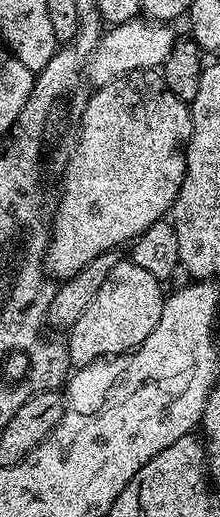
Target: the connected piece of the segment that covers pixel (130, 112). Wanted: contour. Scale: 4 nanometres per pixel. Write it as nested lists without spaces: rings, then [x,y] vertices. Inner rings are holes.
[[[154,69],[151,71],[132,71],[131,73],[127,73],[123,77],[119,77],[115,81],[111,81],[106,87],[98,87],[96,90],[92,92],[94,95],[84,100],[83,110],[79,115],[79,123],[81,119],[81,136],[77,139],[77,152],[73,155],[73,163],[69,163],[65,167],[65,184],[61,187],[61,200],[56,200],[55,203],[55,214],[51,219],[51,238],[49,240],[49,250],[45,252],[45,270],[48,272],[50,276],[54,280],[64,281],[67,279],[73,278],[73,276],[77,275],[83,268],[87,265],[91,265],[91,261],[95,261],[97,257],[102,255],[103,253],[107,253],[108,251],[117,251],[120,248],[120,243],[128,244],[130,241],[137,238],[137,236],[142,235],[147,228],[149,228],[152,223],[162,222],[170,214],[173,202],[177,199],[177,194],[179,193],[179,189],[183,185],[183,177],[185,176],[185,148],[189,142],[189,138],[191,137],[191,133],[193,132],[193,112],[191,110],[190,104],[186,102],[186,100],[180,99],[179,97],[175,97],[175,93],[171,93],[171,89],[167,85],[167,81],[165,80],[164,74],[160,70]]]

